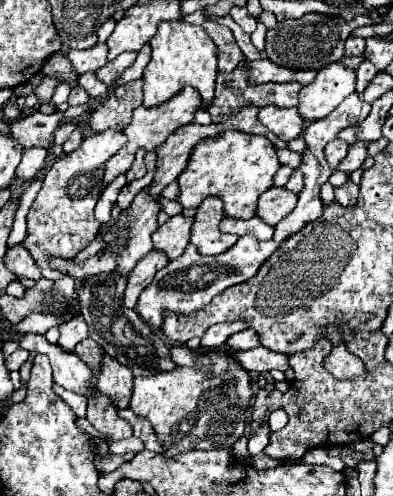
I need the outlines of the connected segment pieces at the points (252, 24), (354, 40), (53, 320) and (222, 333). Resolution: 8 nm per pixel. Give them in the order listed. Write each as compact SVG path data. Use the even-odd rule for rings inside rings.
M233 7L233 9L231 9L231 17L235 19L235 23L237 23L247 35L251 35L251 33L255 31L255 27L257 27L257 21L249 15L249 11L247 11L245 7Z
M349 37L345 41L345 55L347 57L363 55L363 51L365 51L365 39L361 39L361 37Z
M33 313L27 319L23 319L21 323L13 325L13 331L21 333L21 335L25 335L25 333L45 335L45 331L49 327L55 327L55 325L61 325L61 319L57 319L55 315L37 315L37 313Z
M233 321L233 323L217 323L213 327L209 327L201 339L201 347L203 348L219 348L226 342L233 333L239 333L247 329L247 323L243 321Z

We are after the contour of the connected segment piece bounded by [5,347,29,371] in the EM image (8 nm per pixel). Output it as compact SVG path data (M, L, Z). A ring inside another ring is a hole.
M19 347L13 355L7 357L7 361L5 361L5 363L7 363L7 369L9 369L9 371L19 371L19 367L27 361L27 357L29 357L29 351L25 351L25 349Z

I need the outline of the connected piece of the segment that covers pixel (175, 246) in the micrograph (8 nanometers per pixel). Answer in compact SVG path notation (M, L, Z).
M183 215L171 217L163 227L159 227L153 233L153 247L169 253L169 259L177 259L189 245L193 221L195 221L193 217L183 217Z

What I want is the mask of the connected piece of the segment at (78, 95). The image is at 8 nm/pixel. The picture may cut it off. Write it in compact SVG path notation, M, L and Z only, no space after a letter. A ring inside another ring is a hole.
M73 87L71 89L71 95L69 95L69 99L67 99L67 103L69 105L83 105L83 103L87 103L89 101L89 95L87 95L87 91L83 89L83 87Z

